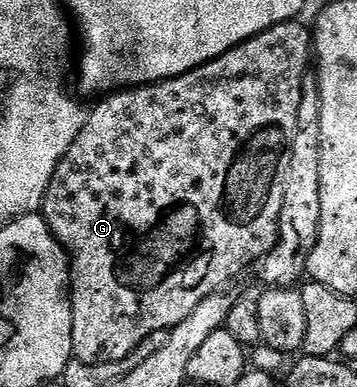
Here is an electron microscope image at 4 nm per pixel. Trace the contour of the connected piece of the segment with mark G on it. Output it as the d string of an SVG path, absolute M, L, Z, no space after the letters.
M298 19L285 20L280 24L274 24L271 28L259 32L255 36L238 44L236 48L231 48L225 54L221 54L216 60L207 60L201 66L197 66L193 70L189 70L180 76L174 76L168 80L158 80L156 84L140 84L138 86L127 86L122 90L112 91L110 94L104 95L103 100L94 109L90 109L85 126L81 130L81 134L77 134L77 138L73 142L73 146L69 146L69 150L61 158L61 162L57 166L57 170L53 174L53 178L47 187L47 193L43 199L43 207L41 215L51 228L51 233L55 235L56 240L67 249L67 254L71 262L71 313L73 314L73 346L71 347L74 359L84 360L90 364L114 364L116 362L126 361L126 356L134 350L138 344L143 344L150 338L154 332L160 334L166 333L168 330L175 328L180 322L186 320L189 314L193 312L204 300L206 296L212 296L214 292L226 289L226 284L230 280L235 280L251 263L262 261L263 257L270 252L271 247L277 242L279 237L279 219L281 218L281 198L285 194L285 174L287 173L287 159L291 153L293 146L293 134L297 130L297 110L301 106L301 94L303 93L303 80L309 75L309 68L313 60L313 32L310 27L307 28L303 24L299 24Z

